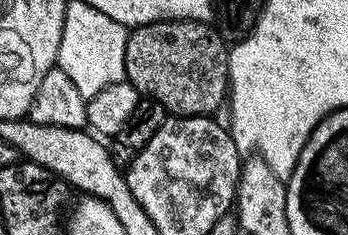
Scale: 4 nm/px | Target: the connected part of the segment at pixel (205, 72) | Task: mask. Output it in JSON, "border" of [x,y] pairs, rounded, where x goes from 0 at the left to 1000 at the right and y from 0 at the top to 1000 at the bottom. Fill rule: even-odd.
{"border":[[[543,81],[434,94],[385,119],[371,145],[365,217],[356,230],[362,340],[388,362],[414,417],[457,430],[494,494],[609,494],[632,451],[644,451],[655,409],[655,204],[644,153],[601,98]]]}

